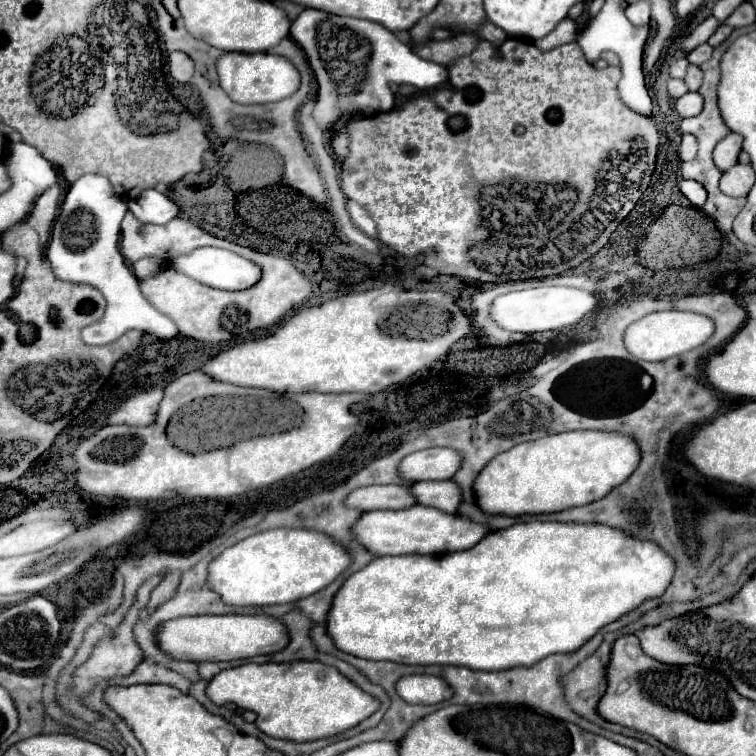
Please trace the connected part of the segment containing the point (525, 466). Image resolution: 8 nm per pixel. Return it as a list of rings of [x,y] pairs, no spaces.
[[[573,430],[561,434],[549,434],[533,442],[523,442],[511,450],[495,456],[485,470],[475,480],[477,504],[489,514],[541,514],[559,512],[573,506],[585,506],[589,502],[601,500],[613,488],[621,486],[641,464],[639,442],[631,436],[621,436],[621,432],[597,432],[597,430]]]

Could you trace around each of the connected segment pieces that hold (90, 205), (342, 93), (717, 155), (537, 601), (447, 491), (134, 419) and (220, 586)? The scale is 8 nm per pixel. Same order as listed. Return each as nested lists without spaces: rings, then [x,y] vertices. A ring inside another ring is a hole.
[[[91,174],[91,184],[83,184],[83,202],[79,208],[71,208],[59,228],[59,262],[51,262],[51,268],[57,278],[67,282],[83,282],[93,284],[107,300],[107,314],[93,326],[83,330],[81,340],[91,346],[111,344],[121,338],[127,330],[143,330],[155,336],[165,336],[165,340],[175,338],[177,326],[167,320],[167,316],[159,314],[139,292],[135,274],[127,268],[125,258],[117,248],[121,220],[127,212],[127,206],[115,194],[111,182],[105,176]],[[93,210],[93,212],[91,212]],[[93,218],[93,222],[91,222]],[[93,224],[93,234],[91,234]]]
[[[305,8],[291,26],[291,38],[305,50],[319,82],[315,118],[321,128],[331,128],[343,114],[357,114],[363,108],[389,112],[393,108],[393,82],[413,84],[421,90],[437,88],[447,80],[447,70],[435,62],[417,56],[409,46],[399,42],[385,26],[359,18],[345,18]]]
[[[729,132],[729,136],[725,136],[725,140],[721,140],[715,150],[713,150],[713,160],[717,164],[717,168],[721,172],[729,170],[733,164],[737,164],[737,154],[741,152],[741,142],[743,142],[743,136],[741,134],[735,134],[735,132]]]
[[[519,522],[505,530],[487,534],[479,544],[469,550],[445,556],[381,556],[367,564],[363,570],[351,574],[341,590],[335,594],[333,606],[327,616],[327,632],[341,652],[367,658],[391,660],[399,664],[439,664],[439,666],[465,666],[473,670],[509,670],[517,666],[533,666],[551,654],[573,654],[585,640],[585,524],[579,522]]]
[[[453,480],[417,482],[411,486],[411,492],[419,504],[441,508],[443,512],[455,512],[463,500],[461,488],[457,488]]]
[[[161,388],[137,392],[109,416],[109,424],[129,424],[129,426],[151,424],[155,420],[161,398],[163,398]]]
[[[275,528],[227,548],[209,566],[209,586],[231,606],[269,606],[307,598],[329,586],[353,564],[353,556],[331,536],[305,528]]]

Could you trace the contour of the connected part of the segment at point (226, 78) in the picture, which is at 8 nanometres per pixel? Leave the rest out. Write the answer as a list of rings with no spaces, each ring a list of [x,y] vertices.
[[[229,52],[229,54],[223,54],[217,60],[217,72],[219,72],[221,88],[237,104],[277,102],[281,98],[289,98],[301,86],[301,74],[297,72],[297,68],[293,68],[293,64],[289,64],[289,60],[285,60],[283,56],[267,54],[267,52],[251,52],[251,54]]]

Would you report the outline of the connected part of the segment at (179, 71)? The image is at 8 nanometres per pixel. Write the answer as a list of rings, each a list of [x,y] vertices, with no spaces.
[[[185,52],[169,54],[169,72],[177,82],[189,82],[193,76],[193,60],[185,56]]]

